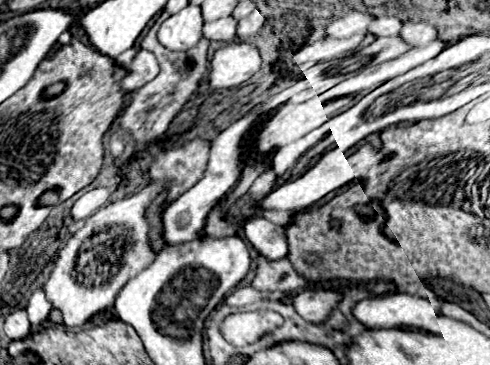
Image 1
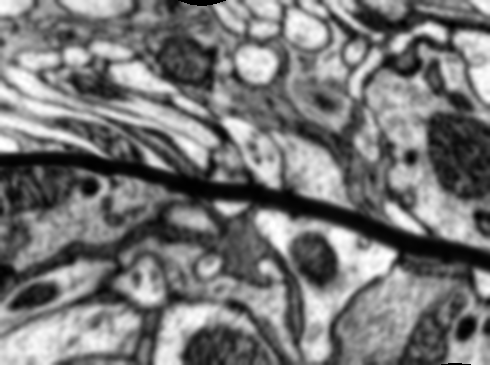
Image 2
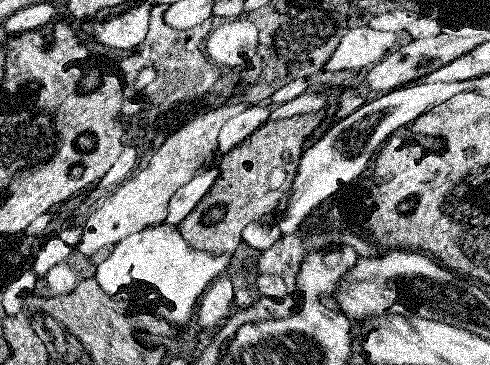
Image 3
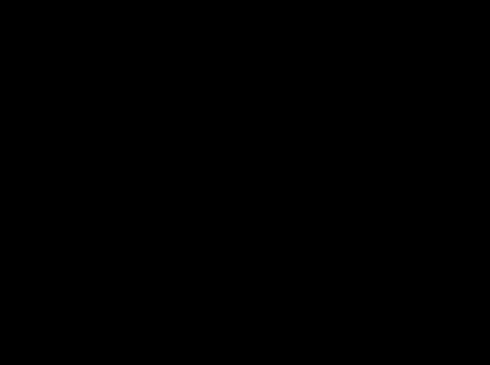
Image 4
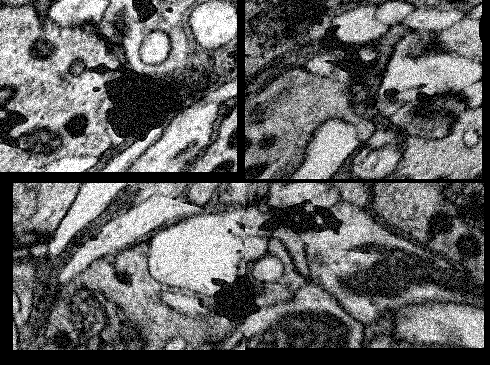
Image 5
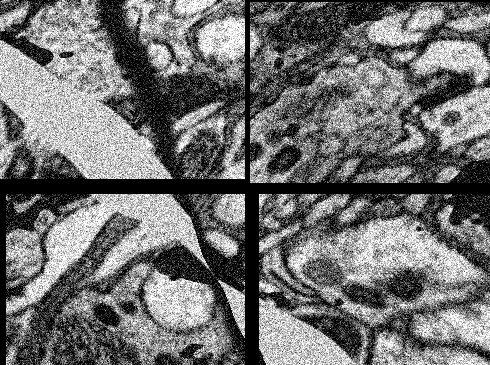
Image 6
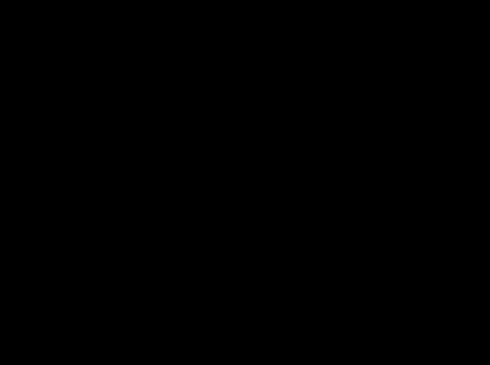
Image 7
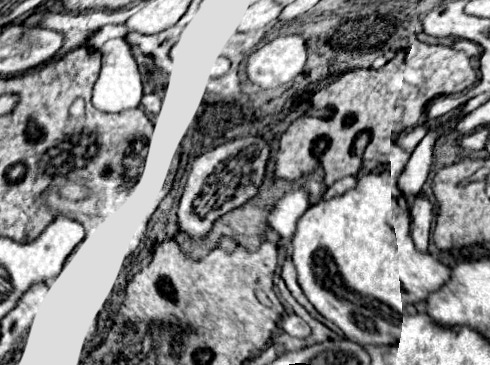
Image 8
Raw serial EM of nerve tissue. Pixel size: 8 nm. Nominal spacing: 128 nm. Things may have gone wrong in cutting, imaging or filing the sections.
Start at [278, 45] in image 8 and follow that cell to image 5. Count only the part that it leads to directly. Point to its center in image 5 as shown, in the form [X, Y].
[215, 23]

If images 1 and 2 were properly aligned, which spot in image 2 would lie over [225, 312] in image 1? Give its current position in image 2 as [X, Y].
[276, 280]

